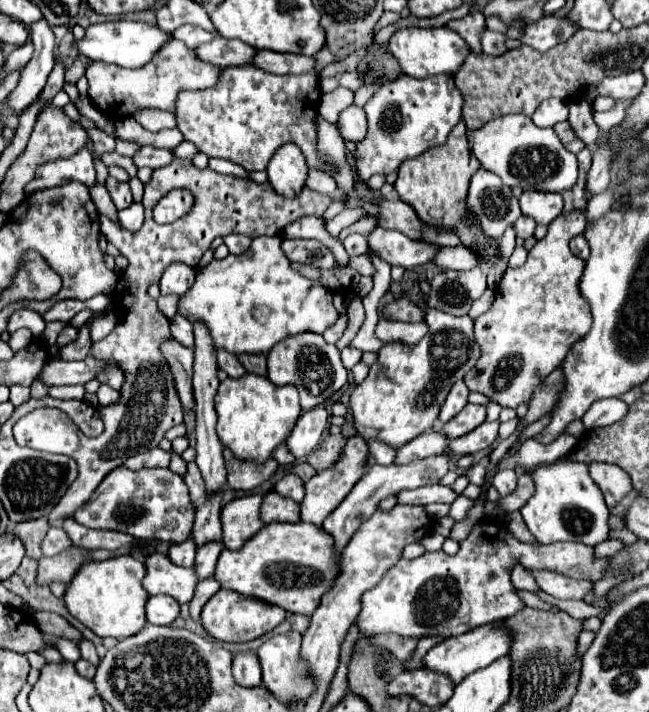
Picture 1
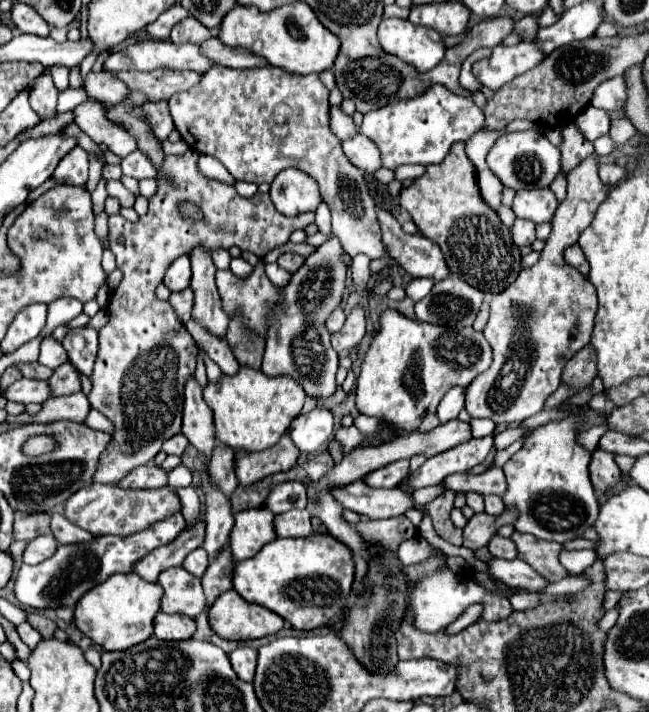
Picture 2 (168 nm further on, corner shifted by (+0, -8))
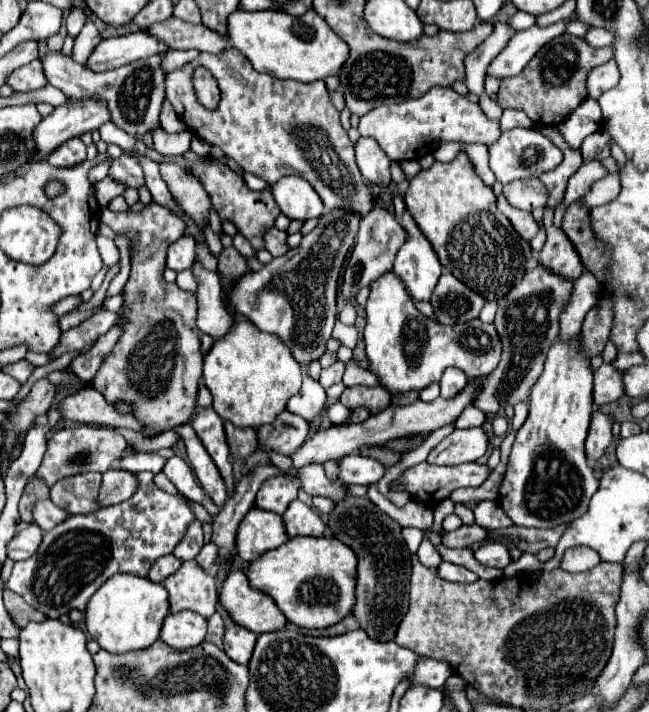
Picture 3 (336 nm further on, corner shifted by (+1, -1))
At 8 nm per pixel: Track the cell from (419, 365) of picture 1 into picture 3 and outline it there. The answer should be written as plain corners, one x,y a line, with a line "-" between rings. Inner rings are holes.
386,271
384,275
380,275
370,285
370,295
368,295
368,303
366,303
364,343
366,343
366,355
370,359
370,371
374,371
382,379
382,385
392,395
404,393
404,391
410,391
410,389
422,391
426,385
438,381
446,367
458,367
470,379
482,377
482,375
490,375
496,369
496,365
500,361
500,355
502,355
502,343
500,343
498,331
496,331
496,327
492,323
482,323
480,319
474,319
474,321
470,321
466,325
464,323
462,325
454,325
454,327
446,327
446,325
434,323
432,319
422,315
414,307
404,281
394,271

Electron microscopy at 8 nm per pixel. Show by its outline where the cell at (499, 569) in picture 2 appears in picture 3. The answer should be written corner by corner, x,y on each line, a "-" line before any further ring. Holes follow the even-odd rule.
486,543
480,549
474,551
474,557
478,563
486,565
486,567
498,567
504,569
510,563
508,557
508,549
502,543

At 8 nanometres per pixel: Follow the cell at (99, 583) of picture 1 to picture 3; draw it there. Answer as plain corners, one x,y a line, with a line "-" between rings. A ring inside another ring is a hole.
114,575
92,597
84,611
86,629
94,641
108,653
130,653
148,649
160,637
162,623
168,615
168,591
138,575

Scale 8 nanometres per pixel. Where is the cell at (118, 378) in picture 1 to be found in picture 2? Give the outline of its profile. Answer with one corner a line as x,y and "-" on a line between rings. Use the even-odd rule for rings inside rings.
91,328
71,330
63,340
63,348
69,354
69,362
87,378
91,378
93,362
97,356
97,330

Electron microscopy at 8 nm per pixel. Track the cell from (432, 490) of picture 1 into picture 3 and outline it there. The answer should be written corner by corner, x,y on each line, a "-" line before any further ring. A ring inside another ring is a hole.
314,463
314,465
300,467
296,477
300,481
302,491
306,491
308,495
322,495
322,497
328,497
332,501
344,499
348,495
346,489
344,489
344,485
340,481
334,481
334,483
328,481
322,465

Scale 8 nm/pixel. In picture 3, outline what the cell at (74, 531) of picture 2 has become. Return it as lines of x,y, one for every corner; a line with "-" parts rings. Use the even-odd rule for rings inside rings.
42,499
42,501
36,501
34,503
32,517
34,517
34,523
42,531
50,531
58,523
62,523
62,519
66,519
68,515
66,515
66,511
62,511
60,507
56,507
50,499

